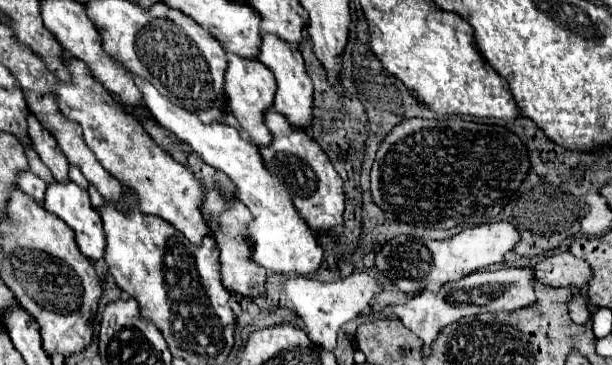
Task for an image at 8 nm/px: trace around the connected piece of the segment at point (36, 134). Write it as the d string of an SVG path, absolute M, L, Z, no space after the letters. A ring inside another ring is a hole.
M29 114L27 122L29 122L29 136L33 140L33 146L35 146L35 152L39 154L39 158L53 172L55 180L59 180L59 182L69 180L69 162L67 162L65 154L61 152L61 148L57 146L55 136L51 132L47 132L35 116Z

